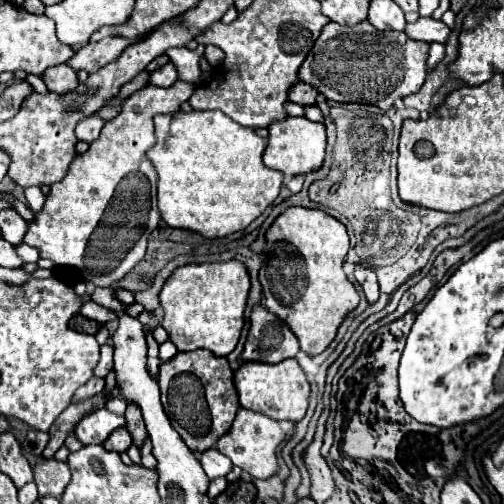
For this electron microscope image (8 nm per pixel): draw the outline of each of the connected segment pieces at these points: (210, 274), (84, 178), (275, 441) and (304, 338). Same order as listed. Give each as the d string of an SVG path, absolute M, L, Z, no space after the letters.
M238 260L212 264L184 264L164 282L158 300L164 310L162 326L174 346L182 352L206 348L216 356L226 356L238 344L244 326L244 306L250 290L246 266Z
M176 80L170 88L156 88L156 86L144 86L144 88L140 88L138 92L134 92L130 98L126 98L126 102L124 102L124 106L122 106L122 110L120 110L120 114L116 116L116 118L112 118L112 120L108 120L106 124L104 124L104 128L102 128L102 132L100 132L100 136L90 144L90 148L88 148L88 152L84 152L84 154L78 154L76 158L74 158L74 162L70 164L70 168L68 168L68 174L60 180L60 182L56 182L56 184L52 184L50 186L50 192L48 192L48 196L46 196L46 202L44 202L44 208L40 210L40 212L36 212L34 214L34 220L32 222L28 222L28 230L26 230L26 236L24 236L24 242L26 244L30 244L30 246L34 246L34 248L38 248L40 250L40 258L48 258L48 260L52 260L56 266L72 266L72 268L78 268L80 270L80 274L84 276L84 280L86 280L86 284L94 284L94 286L114 286L118 280L122 280L142 258L144 258L144 252L140 254L140 252L136 252L136 262L132 262L132 266L124 266L124 258L128 258L128 250L132 250L132 242L136 242L136 238L140 238L140 234L152 234L152 230L158 226L158 222L160 222L160 212L158 212L158 200L156 200L156 172L154 172L154 168L150 166L150 162L148 162L148 158L146 158L146 152L154 146L154 122L152 122L152 118L156 116L156 114L170 114L170 112L178 112L180 110L180 104L182 102L186 102L190 96L192 96L192 90L194 90L194 86L192 84L188 84L188 82L180 82L180 80Z
M240 408L232 422L232 428L216 442L216 450L220 450L224 456L228 456L234 466L242 468L250 476L270 478L278 470L276 448L280 446L282 440L284 440L284 432L276 420L272 420L264 414L258 414L254 410Z
M290 206L266 230L266 260L260 268L264 306L290 326L310 356L328 348L344 316L358 306L358 292L342 270L346 252L346 226L318 208Z

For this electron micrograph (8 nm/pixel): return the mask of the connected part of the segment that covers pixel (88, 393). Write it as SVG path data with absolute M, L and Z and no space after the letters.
M94 376L94 378L90 378L84 386L80 386L80 388L74 392L70 404L78 404L78 402L84 402L84 400L88 400L88 398L94 398L100 390L104 390L104 380Z

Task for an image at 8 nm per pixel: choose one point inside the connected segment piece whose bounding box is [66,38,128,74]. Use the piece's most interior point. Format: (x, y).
(93, 56)

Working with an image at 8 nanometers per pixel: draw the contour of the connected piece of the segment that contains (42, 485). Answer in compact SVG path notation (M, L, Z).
M38 458L34 466L34 482L38 486L40 498L44 496L56 496L60 498L70 482L70 468L64 462L58 460L44 460Z

